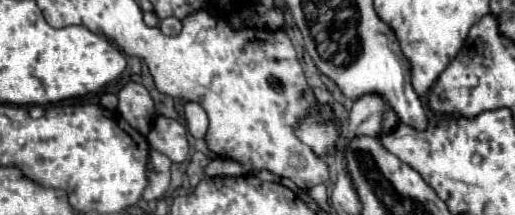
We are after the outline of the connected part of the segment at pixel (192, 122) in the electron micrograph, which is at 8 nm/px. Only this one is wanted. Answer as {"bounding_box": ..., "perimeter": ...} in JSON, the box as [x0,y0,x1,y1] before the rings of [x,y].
{"bounding_box":[185,102,207,138],"perimeter":[[[187,102],[185,104],[185,118],[187,118],[187,128],[195,138],[205,138],[207,136],[207,112],[203,110],[201,104],[197,102]]]}

